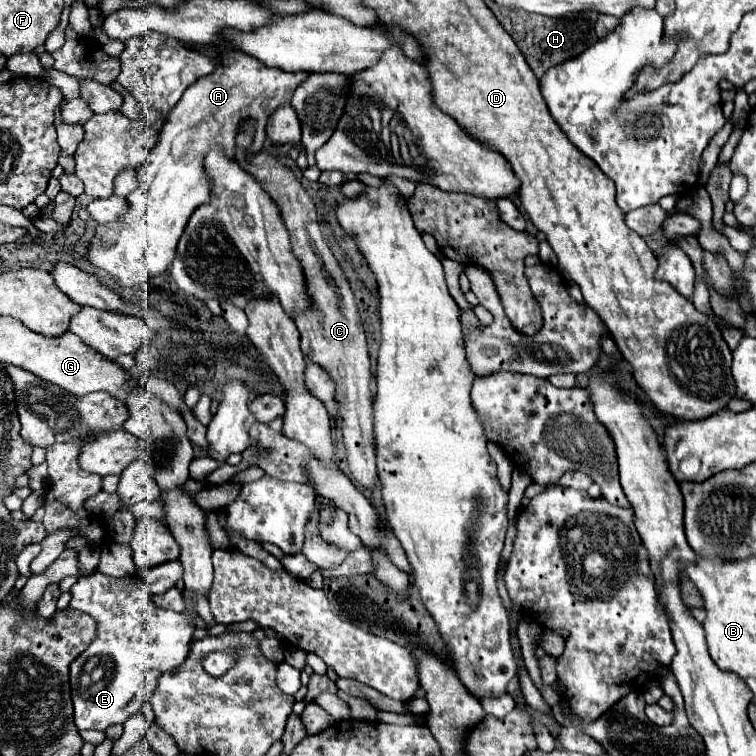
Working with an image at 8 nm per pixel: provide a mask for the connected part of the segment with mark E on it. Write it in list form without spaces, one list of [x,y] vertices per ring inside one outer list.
[[[95,573],[91,577],[79,577],[79,581],[71,587],[69,607],[87,613],[97,621],[97,637],[71,663],[71,697],[75,705],[75,725],[79,731],[105,731],[111,725],[125,723],[143,707],[147,695],[157,687],[157,679],[185,661],[193,635],[193,625],[189,623],[191,609],[187,609],[187,613],[173,613],[153,605],[149,596],[147,587],[135,575],[115,579],[103,573]]]

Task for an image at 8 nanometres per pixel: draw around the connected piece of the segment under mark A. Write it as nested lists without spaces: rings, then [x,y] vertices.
[[[227,45],[225,53],[219,55],[219,59],[217,59],[217,69],[205,77],[199,77],[193,85],[189,85],[185,89],[185,93],[181,95],[179,103],[167,113],[157,145],[153,147],[153,151],[149,151],[147,161],[139,167],[139,179],[141,179],[139,187],[127,195],[129,213],[125,217],[121,217],[117,223],[107,223],[107,225],[97,227],[97,233],[95,233],[95,237],[89,245],[89,253],[87,253],[89,261],[95,267],[105,269],[111,277],[115,277],[125,287],[141,285],[149,277],[161,275],[175,257],[177,243],[183,235],[183,229],[187,227],[191,213],[199,205],[209,201],[211,183],[205,173],[205,155],[209,153],[209,149],[221,147],[225,157],[235,159],[235,137],[239,133],[239,127],[245,121],[255,121],[255,135],[253,135],[249,153],[259,153],[265,147],[265,139],[267,139],[267,135],[265,135],[267,119],[283,103],[291,101],[293,91],[297,89],[297,85],[301,85],[301,81],[305,81],[307,75],[309,73],[285,73],[283,69],[267,67],[261,61],[257,61],[255,57],[249,57],[247,53],[241,53],[237,49],[231,49],[231,45]]]

